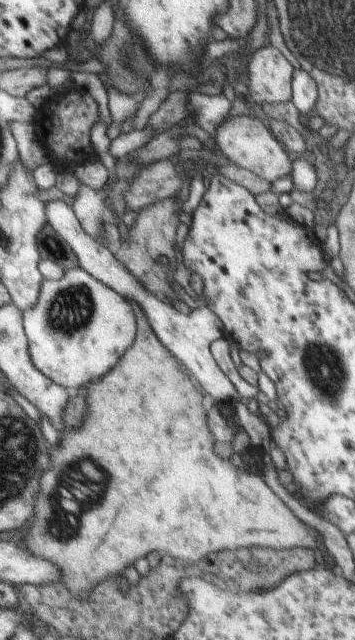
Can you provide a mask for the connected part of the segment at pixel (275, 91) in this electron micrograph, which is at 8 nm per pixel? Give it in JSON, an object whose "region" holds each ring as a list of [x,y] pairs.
{"region":[[[264,46],[252,54],[247,67],[247,86],[256,108],[261,107],[264,102],[290,100],[290,75],[290,63],[273,46]]]}

